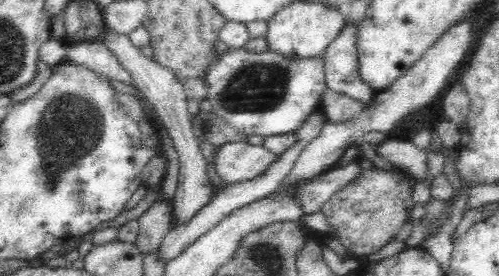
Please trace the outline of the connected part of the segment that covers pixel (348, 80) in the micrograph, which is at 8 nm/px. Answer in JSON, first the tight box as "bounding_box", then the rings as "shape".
{"bounding_box":[322,20,375,104],"shape":[[[346,20],[343,29],[322,54],[326,87],[361,103],[371,104],[375,91],[359,74],[358,25],[357,22]]]}

